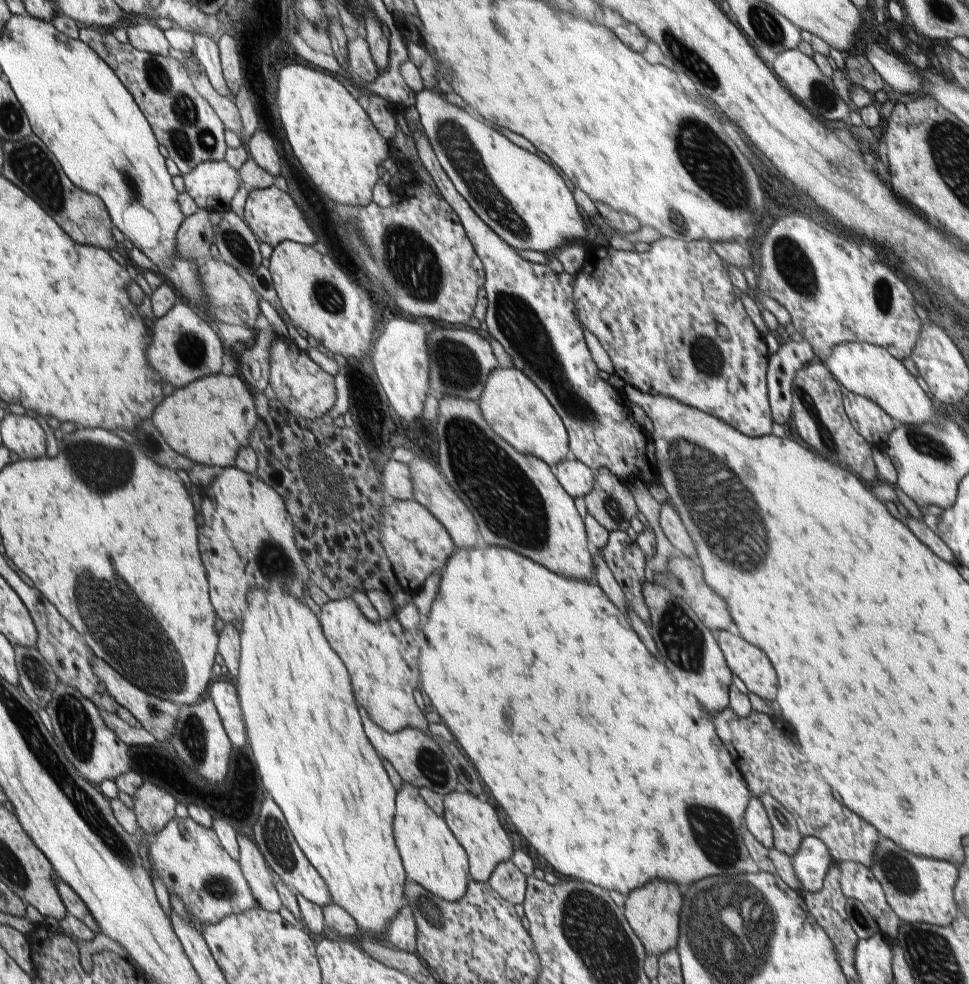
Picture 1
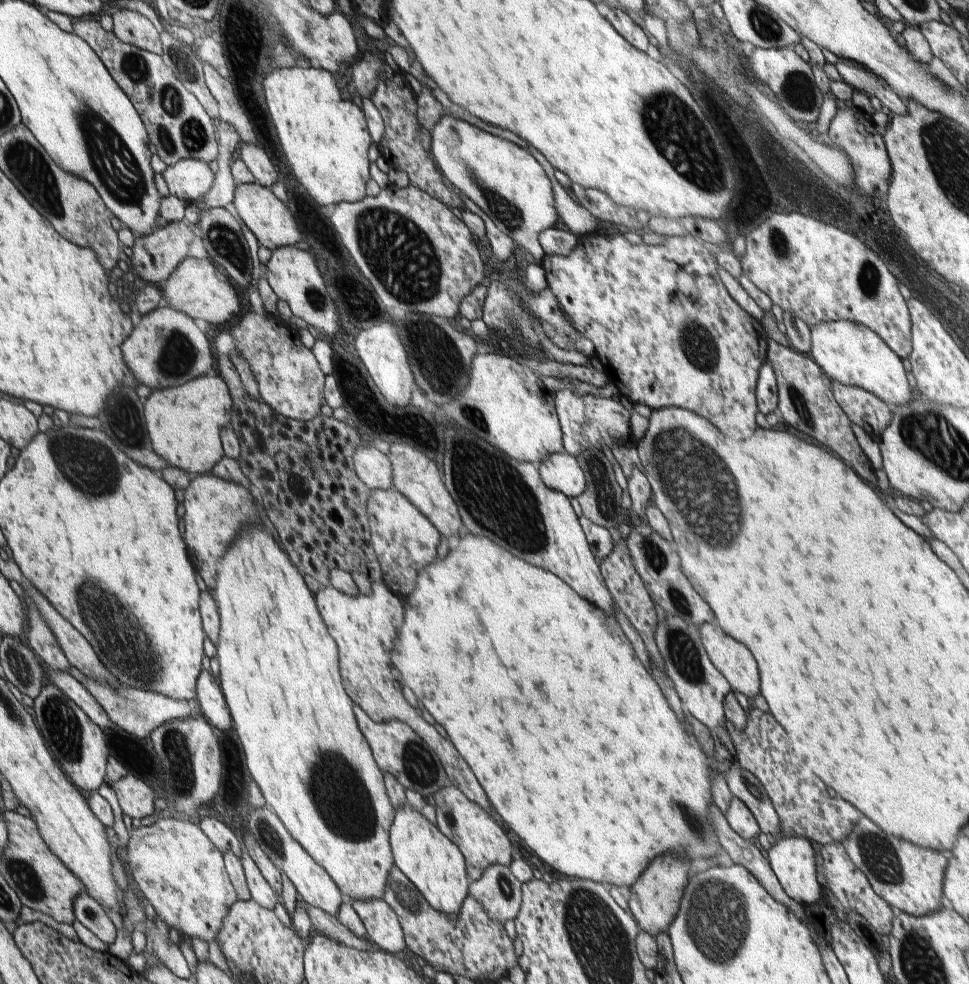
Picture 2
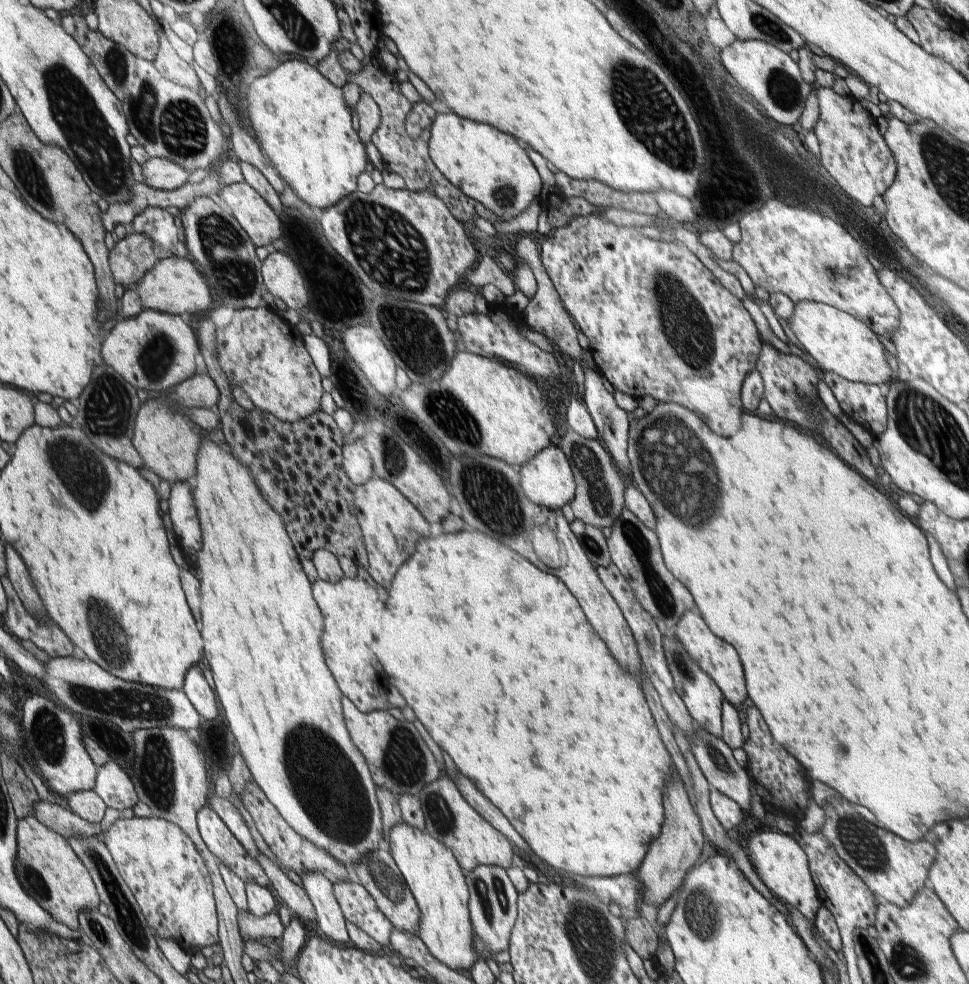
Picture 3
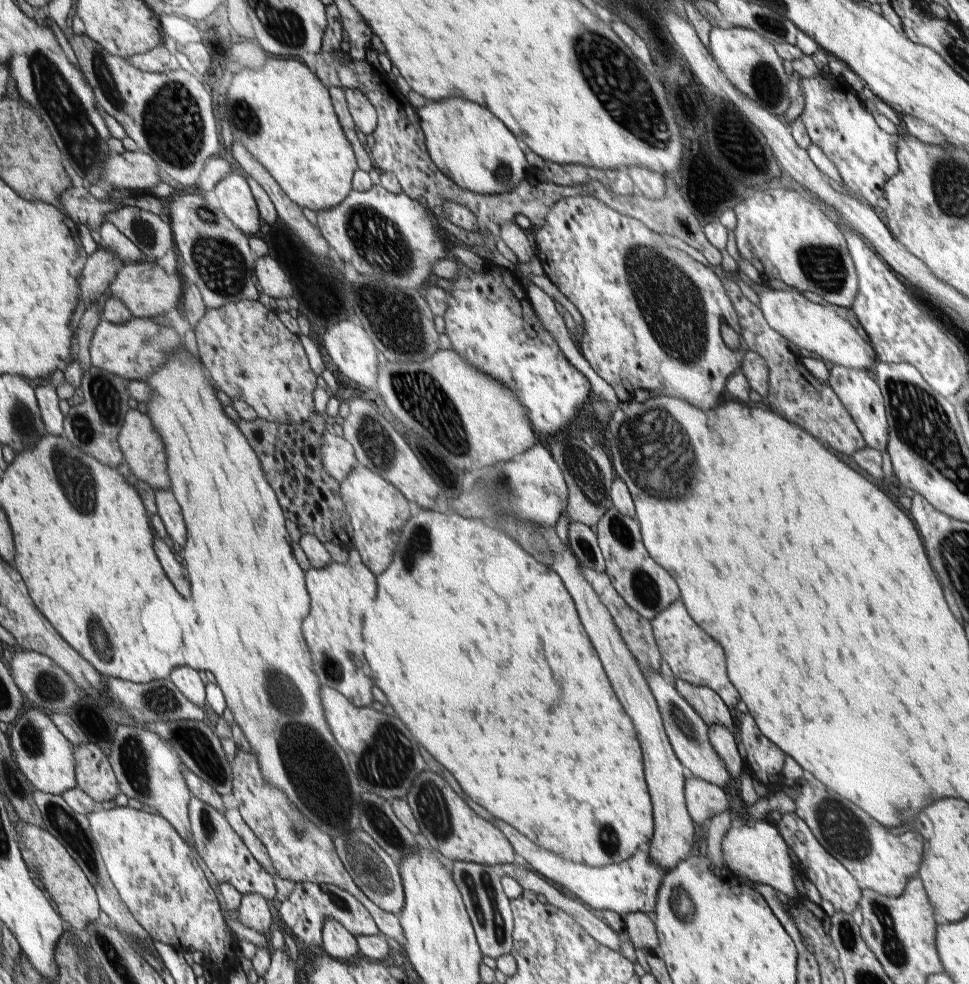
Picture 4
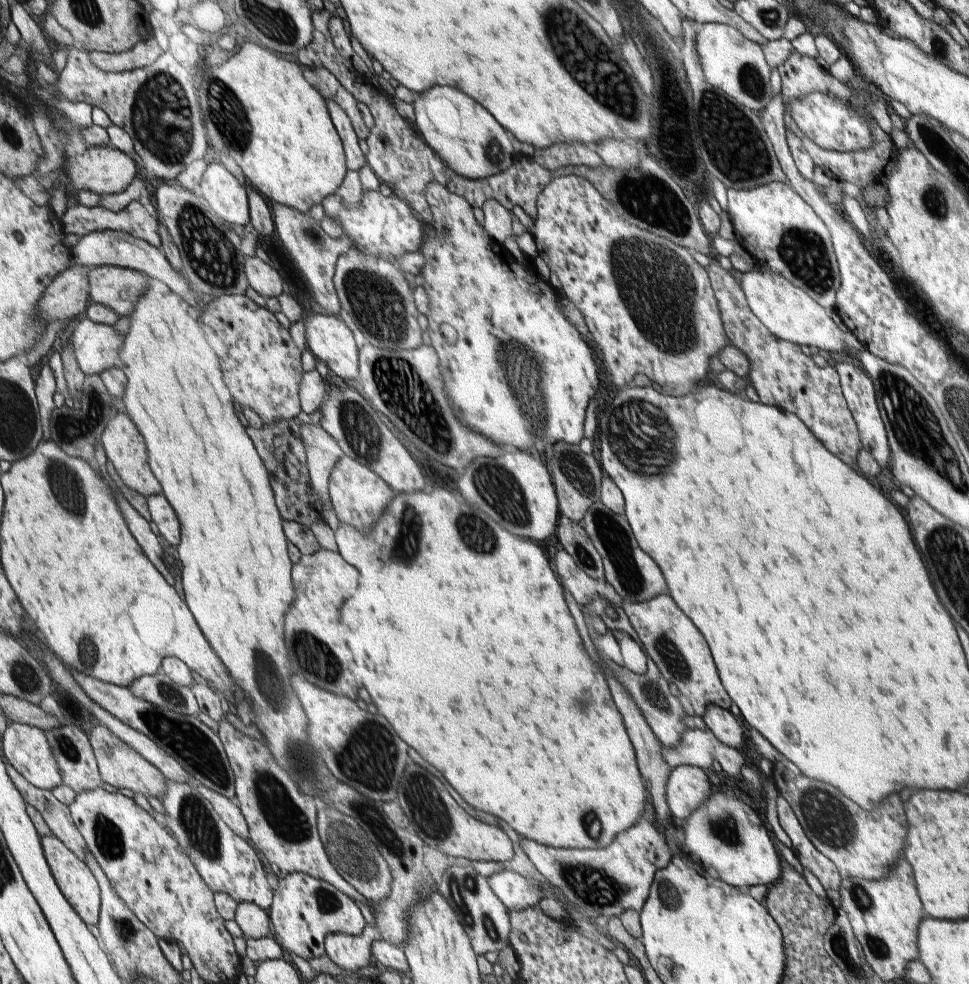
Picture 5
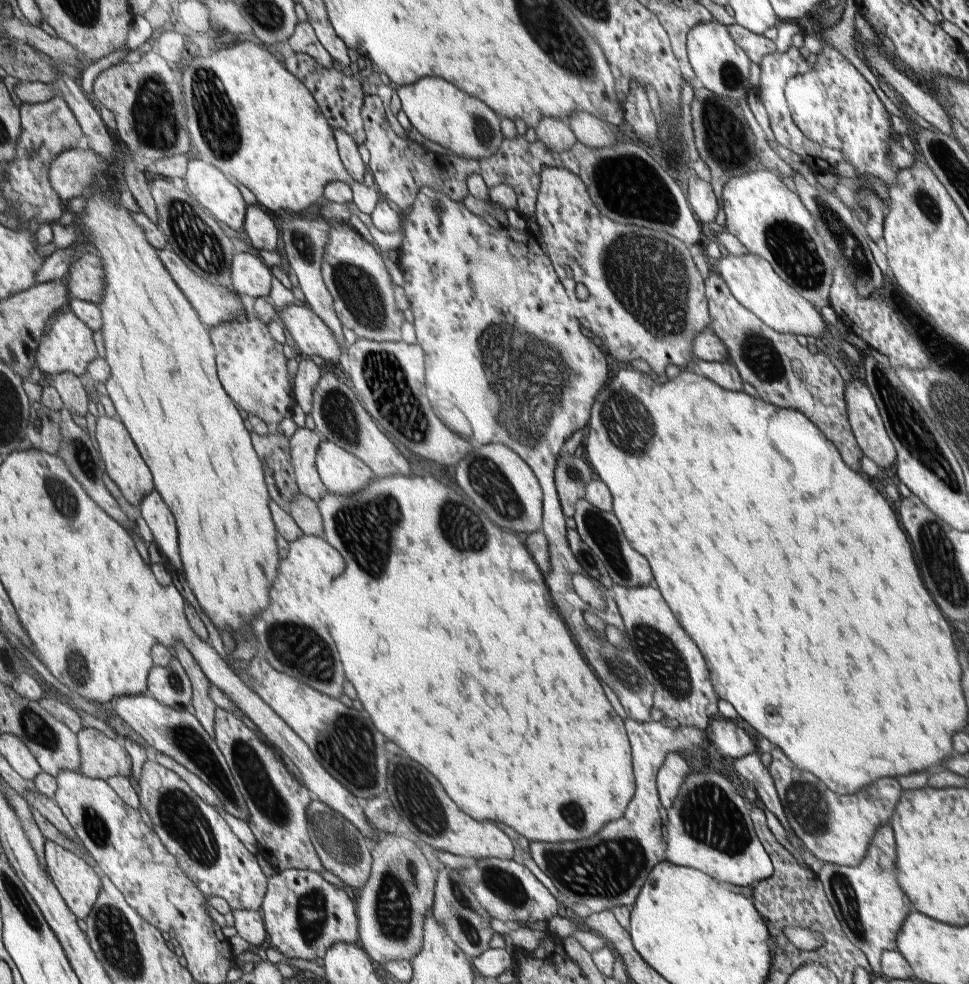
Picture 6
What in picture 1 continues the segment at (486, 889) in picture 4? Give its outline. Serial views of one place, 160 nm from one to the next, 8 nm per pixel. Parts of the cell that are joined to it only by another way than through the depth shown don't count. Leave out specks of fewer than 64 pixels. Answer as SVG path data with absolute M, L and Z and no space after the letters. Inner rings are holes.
M506 860L501 863L487 883L499 896L508 900L508 903L514 905L524 903L527 877L514 866L514 862Z

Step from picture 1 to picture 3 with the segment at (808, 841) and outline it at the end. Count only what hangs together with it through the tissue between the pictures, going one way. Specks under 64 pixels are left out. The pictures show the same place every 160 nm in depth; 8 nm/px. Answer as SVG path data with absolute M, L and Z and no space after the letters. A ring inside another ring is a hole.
M775 829L756 834L750 838L744 850L763 883L781 899L793 904L810 922L815 922L818 909L823 905L818 896L804 849L792 836Z

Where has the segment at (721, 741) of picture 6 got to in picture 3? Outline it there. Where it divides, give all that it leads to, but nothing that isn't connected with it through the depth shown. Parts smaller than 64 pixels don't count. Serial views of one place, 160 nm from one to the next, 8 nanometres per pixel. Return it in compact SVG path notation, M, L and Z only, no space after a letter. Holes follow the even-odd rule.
M668 630L667 634L663 636L663 649L665 650L665 657L669 671L675 682L676 690L680 698L684 701L689 715L699 724L700 729L704 729L710 734L722 737L723 736L723 702L724 695L720 687L708 676L703 668L689 656L685 646L680 639L674 635L674 630Z

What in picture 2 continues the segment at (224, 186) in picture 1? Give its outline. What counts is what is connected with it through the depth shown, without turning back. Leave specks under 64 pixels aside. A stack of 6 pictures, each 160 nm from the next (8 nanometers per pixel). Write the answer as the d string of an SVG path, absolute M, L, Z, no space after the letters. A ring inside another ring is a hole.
M178 160L162 170L162 176L170 190L170 195L176 196L186 204L199 200L215 184L215 173L208 163L200 160Z

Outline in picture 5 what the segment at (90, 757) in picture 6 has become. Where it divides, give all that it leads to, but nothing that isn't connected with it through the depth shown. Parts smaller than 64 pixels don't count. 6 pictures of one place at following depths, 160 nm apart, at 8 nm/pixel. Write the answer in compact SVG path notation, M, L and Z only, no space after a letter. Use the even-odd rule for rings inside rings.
M99 725L92 729L88 735L94 746L95 756L98 758L99 771L102 773L103 782L114 786L118 790L128 788L136 794L143 794L148 800L156 804L167 791L167 777L156 768L149 760L146 760L139 752L125 743L109 728Z

